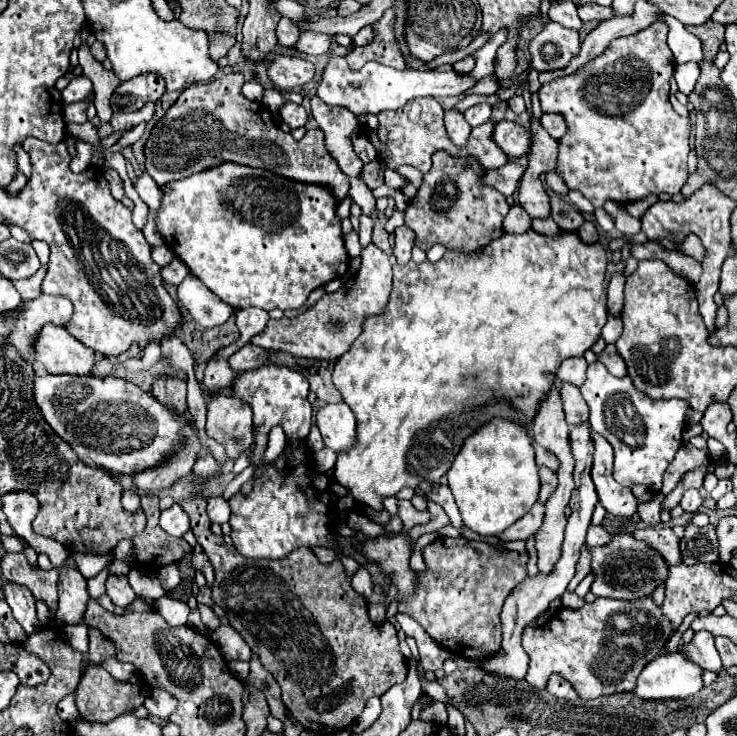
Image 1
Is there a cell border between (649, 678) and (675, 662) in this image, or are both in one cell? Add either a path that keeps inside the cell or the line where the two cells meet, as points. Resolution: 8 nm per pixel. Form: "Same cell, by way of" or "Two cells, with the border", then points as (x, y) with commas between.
Same cell, by way of (662, 668)

